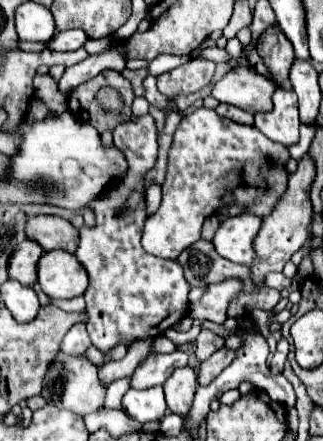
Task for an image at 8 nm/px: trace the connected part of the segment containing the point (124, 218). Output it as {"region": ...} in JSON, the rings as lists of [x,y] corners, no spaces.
{"region":[[[152,115],[118,125],[114,129],[114,147],[124,151],[128,169],[104,191],[104,195],[88,203],[94,211],[96,225],[80,227],[80,245],[76,249],[76,257],[90,277],[90,285],[84,293],[88,315],[86,327],[92,345],[100,351],[108,351],[122,341],[130,345],[136,339],[162,335],[168,327],[182,321],[190,307],[190,285],[186,283],[182,265],[176,259],[158,259],[140,245],[142,227],[148,219],[144,175],[154,167],[158,153]]]}

